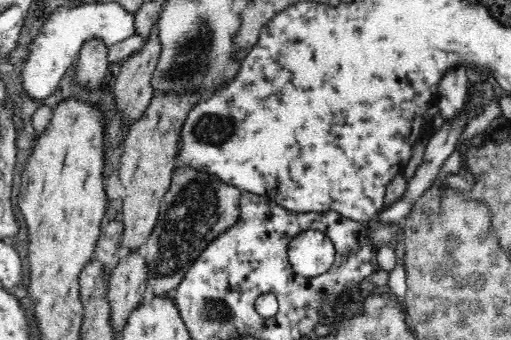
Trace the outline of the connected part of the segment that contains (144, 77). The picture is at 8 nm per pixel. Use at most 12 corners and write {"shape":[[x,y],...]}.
{"shape":[[158,26],[128,57],[112,84],[122,132],[154,97]]}

